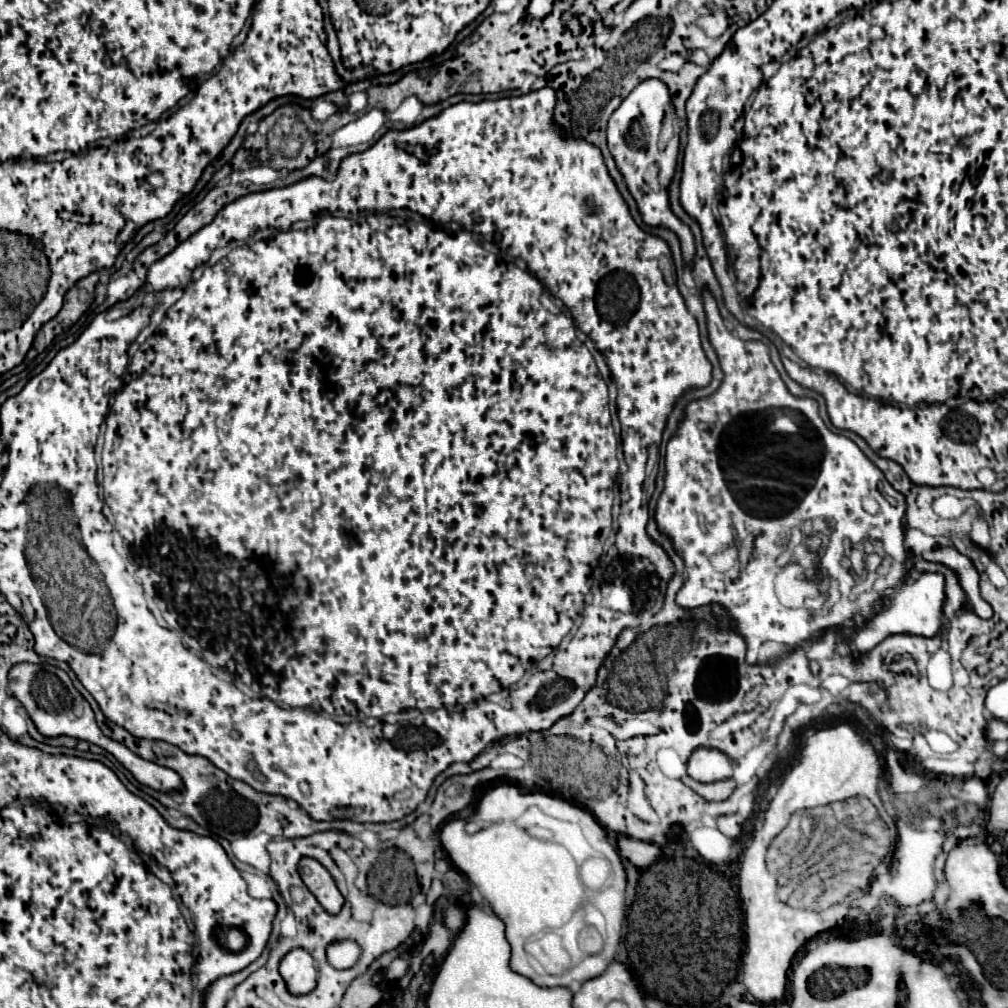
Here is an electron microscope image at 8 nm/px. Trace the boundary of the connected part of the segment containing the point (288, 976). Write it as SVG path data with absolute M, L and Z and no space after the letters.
M292 949L282 957L280 975L284 977L290 993L304 995L316 987L314 961L304 949Z

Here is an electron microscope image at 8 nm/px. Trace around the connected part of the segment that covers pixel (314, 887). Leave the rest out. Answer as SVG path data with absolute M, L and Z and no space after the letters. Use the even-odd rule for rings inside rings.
M304 857L300 861L298 871L300 871L300 877L302 877L304 885L318 899L318 903L328 913L338 913L342 903L344 903L344 897L340 895L332 875L316 859L310 859L310 857Z

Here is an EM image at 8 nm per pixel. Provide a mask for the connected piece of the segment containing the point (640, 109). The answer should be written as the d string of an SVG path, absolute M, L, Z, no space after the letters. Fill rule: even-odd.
M646 79L642 81L610 115L608 119L608 149L624 175L628 191L638 203L642 221L652 227L666 227L674 231L680 239L684 259L694 257L694 237L688 225L684 225L672 211L668 203L666 187L674 175L676 157L678 157L678 133L680 121L674 113L672 97L664 81ZM656 169L656 173L654 173Z

